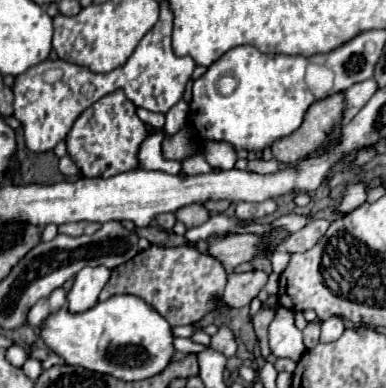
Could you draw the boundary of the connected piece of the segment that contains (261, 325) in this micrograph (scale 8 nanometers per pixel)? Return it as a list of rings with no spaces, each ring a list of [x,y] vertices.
[[[278,304],[274,309],[261,307],[260,310],[258,311],[258,313],[253,318],[254,331],[255,331],[256,338],[257,338],[257,341],[259,343],[259,346],[260,346],[260,340],[258,340],[258,334],[264,334],[264,336],[266,336],[266,342],[268,342],[268,356],[271,354],[271,350],[269,348],[269,341],[268,341],[268,327],[269,327],[270,323],[272,322],[274,315],[275,315],[275,312],[279,306],[280,305]]]

